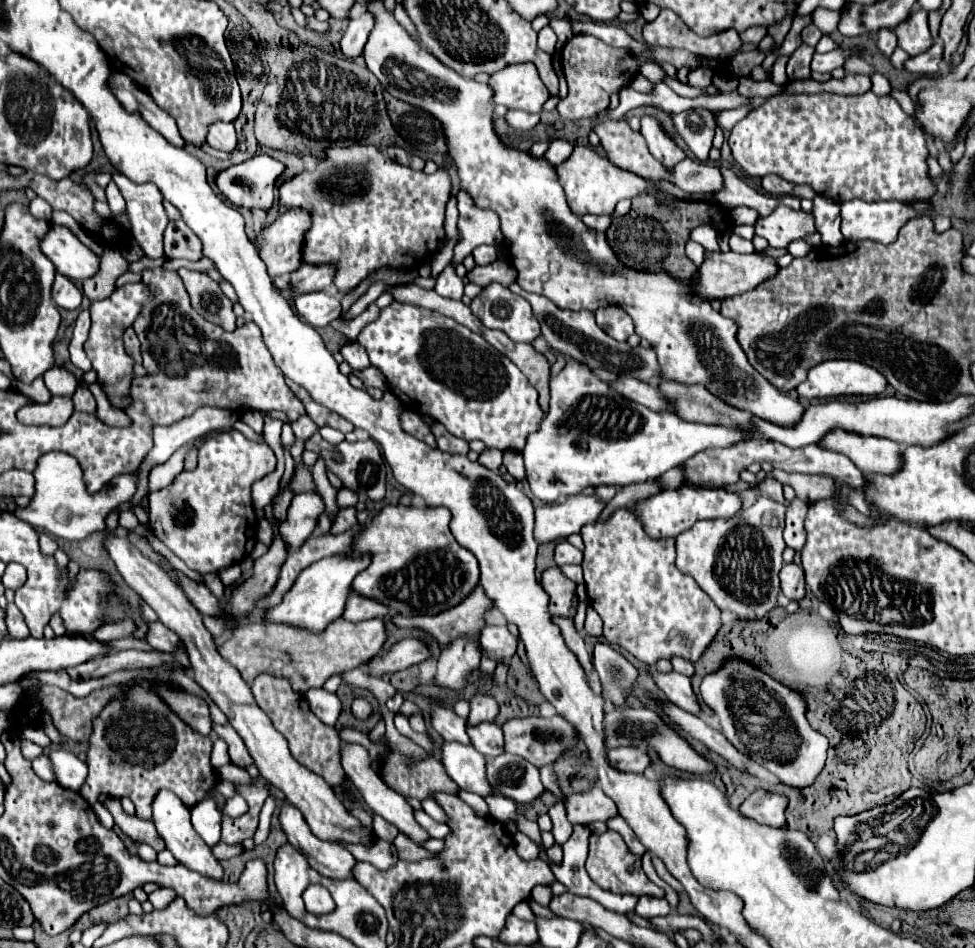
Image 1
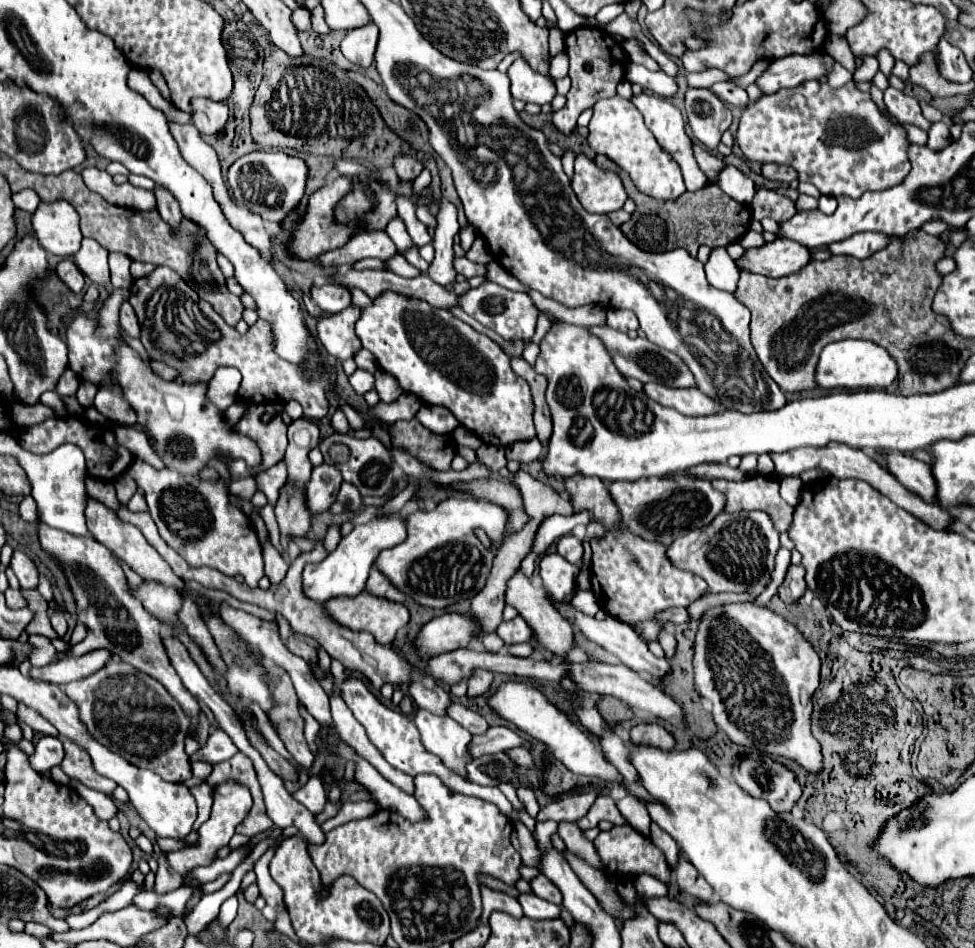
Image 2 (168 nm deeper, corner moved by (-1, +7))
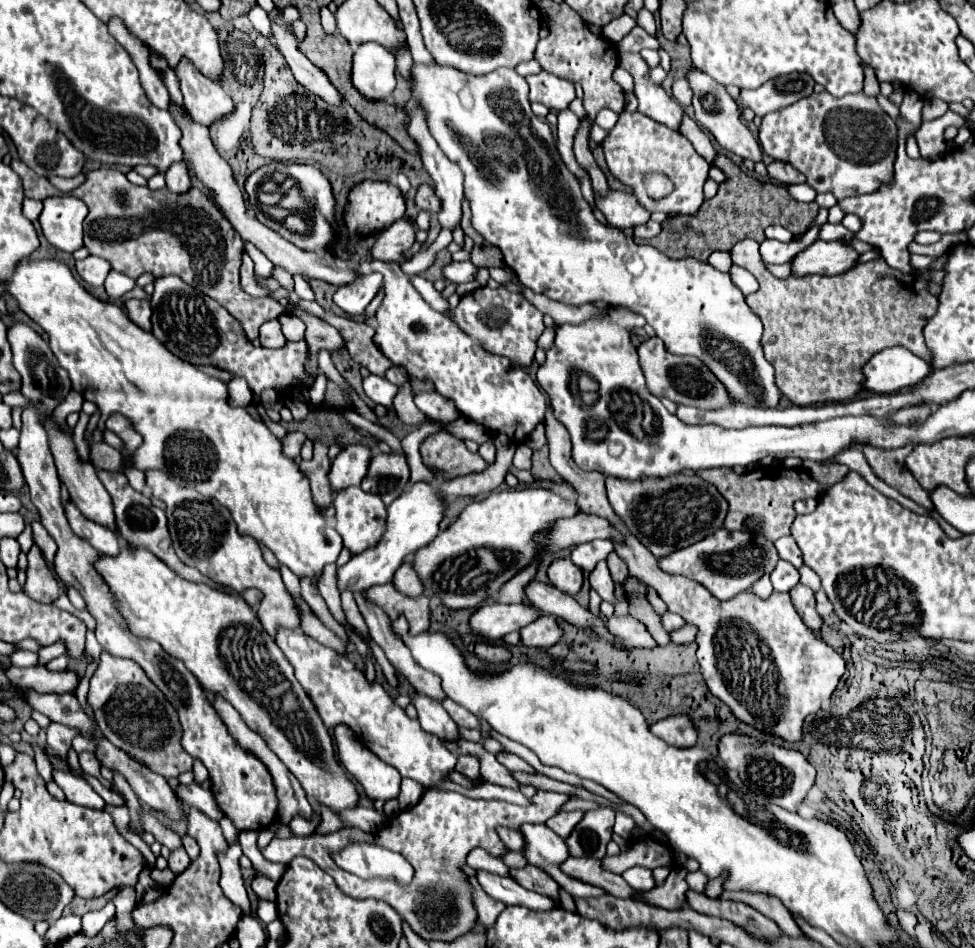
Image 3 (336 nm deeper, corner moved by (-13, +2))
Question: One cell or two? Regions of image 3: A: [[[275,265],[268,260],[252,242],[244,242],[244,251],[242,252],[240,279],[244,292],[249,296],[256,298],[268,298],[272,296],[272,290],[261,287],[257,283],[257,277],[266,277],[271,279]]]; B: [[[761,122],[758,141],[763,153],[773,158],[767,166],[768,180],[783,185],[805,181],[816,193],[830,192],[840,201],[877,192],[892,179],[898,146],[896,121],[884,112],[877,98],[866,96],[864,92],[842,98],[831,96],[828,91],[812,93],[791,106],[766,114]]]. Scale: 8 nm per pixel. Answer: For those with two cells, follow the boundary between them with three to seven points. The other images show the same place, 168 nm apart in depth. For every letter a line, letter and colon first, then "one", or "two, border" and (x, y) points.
A: two, border (244, 250), (253, 262), (253, 271), (257, 276)
B: two, border (773, 160), (787, 161), (805, 177), (805, 181)

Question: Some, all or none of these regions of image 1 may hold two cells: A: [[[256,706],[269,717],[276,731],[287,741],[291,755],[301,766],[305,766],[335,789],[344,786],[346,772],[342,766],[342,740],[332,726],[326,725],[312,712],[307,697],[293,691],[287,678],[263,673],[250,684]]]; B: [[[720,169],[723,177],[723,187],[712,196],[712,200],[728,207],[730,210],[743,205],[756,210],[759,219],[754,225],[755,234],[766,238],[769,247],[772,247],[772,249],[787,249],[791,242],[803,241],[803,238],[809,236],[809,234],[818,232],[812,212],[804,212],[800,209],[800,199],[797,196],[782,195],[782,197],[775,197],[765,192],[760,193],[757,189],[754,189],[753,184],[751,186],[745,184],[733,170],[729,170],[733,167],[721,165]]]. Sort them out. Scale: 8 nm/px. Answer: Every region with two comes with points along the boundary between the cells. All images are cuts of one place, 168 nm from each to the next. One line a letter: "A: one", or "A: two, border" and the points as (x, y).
A: one
B: two, border (799, 209), (793, 209), (779, 203), (766, 215), (759, 217)

